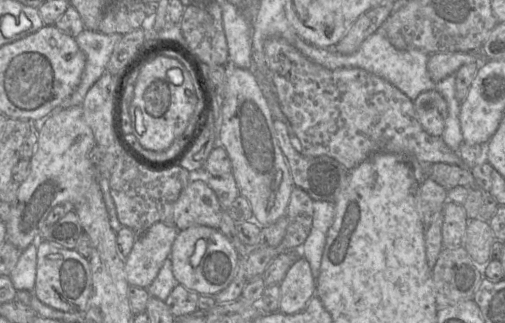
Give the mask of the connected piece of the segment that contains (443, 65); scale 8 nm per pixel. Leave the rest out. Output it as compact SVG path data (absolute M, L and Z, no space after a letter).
M481 50L470 52L445 52L429 55L427 72L431 80L439 82L446 77L455 74L458 69L469 63L480 64L483 59Z

